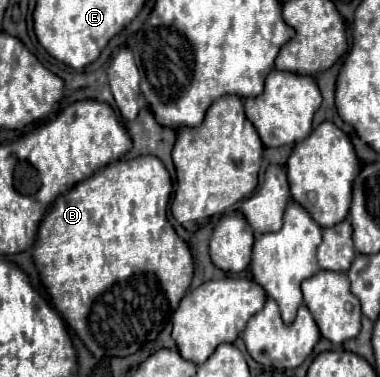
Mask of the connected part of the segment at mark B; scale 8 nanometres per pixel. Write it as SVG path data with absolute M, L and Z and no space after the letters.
M159 157L119 159L59 195L39 225L33 247L35 267L55 309L95 357L125 357L139 351L145 343L155 341L191 285L191 251L167 219L171 189L169 171Z

